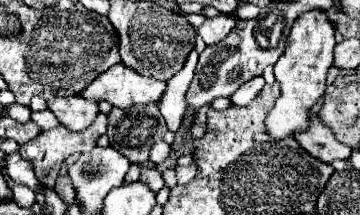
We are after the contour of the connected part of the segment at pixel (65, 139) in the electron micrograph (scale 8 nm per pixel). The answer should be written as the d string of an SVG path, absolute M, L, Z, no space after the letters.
M100 113L88 129L78 131L78 133L72 133L72 131L68 131L68 129L62 129L62 125L60 125L60 127L56 127L56 129L50 129L50 131L42 131L36 139L32 139L32 141L28 141L28 143L20 145L20 155L22 155L24 159L28 159L28 161L34 165L36 177L38 177L44 185L54 187L56 177L58 177L58 169L60 169L62 161L64 161L68 155L72 155L72 153L92 151L92 149L96 147L96 139L98 139L100 135L104 135L104 133L106 133L106 125L108 125L106 121L108 121L108 119L106 119L106 115L102 115L102 113Z

